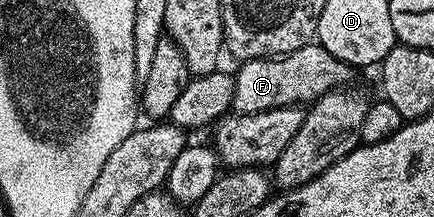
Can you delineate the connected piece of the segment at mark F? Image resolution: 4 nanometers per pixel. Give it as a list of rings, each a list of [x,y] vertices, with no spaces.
[[[319,42],[307,43],[289,55],[271,59],[246,59],[235,68],[232,111],[237,115],[256,115],[279,107],[311,105],[327,91],[343,88],[350,74],[347,63],[338,61]]]

